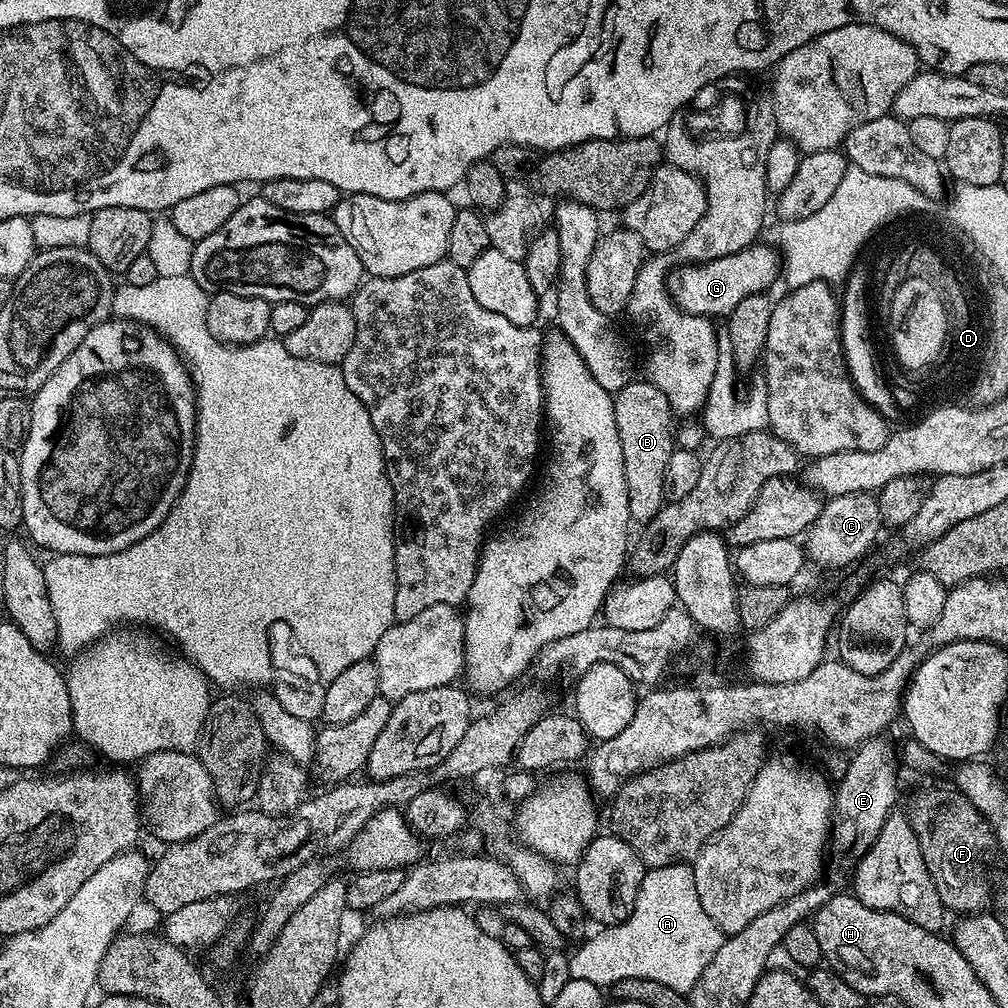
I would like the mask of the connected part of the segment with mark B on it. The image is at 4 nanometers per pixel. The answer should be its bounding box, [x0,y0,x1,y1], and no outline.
[614,378,674,522]

